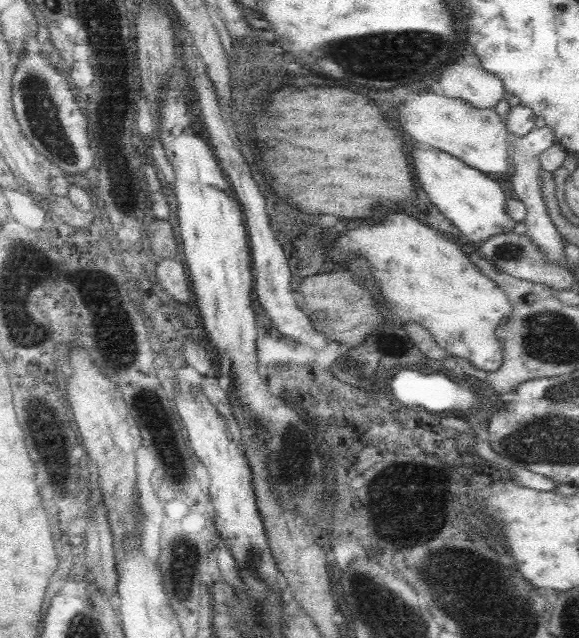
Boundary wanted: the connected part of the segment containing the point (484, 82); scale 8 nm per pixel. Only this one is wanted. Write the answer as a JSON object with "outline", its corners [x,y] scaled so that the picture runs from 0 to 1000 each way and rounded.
{"outline":[[[808,82],[805,88],[794,85],[788,91],[779,91],[781,97],[758,108],[758,119],[753,121],[753,141],[770,154],[791,154],[801,157],[819,166],[819,169],[853,169],[853,163],[860,157],[867,157],[876,150],[869,141],[865,127],[850,116],[845,116],[838,108],[829,105],[827,96],[815,82]]]}

